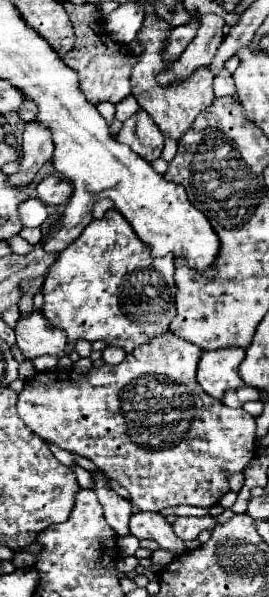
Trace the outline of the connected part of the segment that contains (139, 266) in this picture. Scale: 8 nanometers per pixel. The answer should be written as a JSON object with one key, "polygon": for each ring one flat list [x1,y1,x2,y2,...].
{"polygon":[[109,210,103,220,93,220,79,240,59,254,49,268,43,284,43,316,67,332,67,346,73,348,77,340,105,340,111,346,121,346,127,352,147,344,151,338,169,332,169,322,177,314,175,308,177,286,173,280,173,258,153,258,151,250,133,232,131,224,117,212]]}

